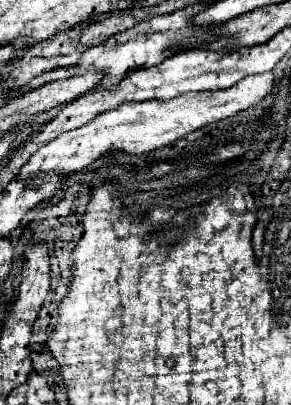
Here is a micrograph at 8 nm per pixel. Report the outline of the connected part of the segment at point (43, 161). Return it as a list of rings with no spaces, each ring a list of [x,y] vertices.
[[[252,75],[242,79],[240,83],[222,89],[222,91],[208,91],[208,93],[188,93],[180,95],[172,101],[144,101],[144,103],[124,103],[122,107],[116,107],[112,111],[106,111],[98,115],[94,121],[86,123],[84,127],[72,129],[42,149],[38,149],[18,171],[16,179],[32,179],[32,175],[48,173],[48,171],[60,171],[60,173],[72,173],[78,169],[84,169],[94,159],[108,151],[126,151],[126,153],[148,153],[158,147],[170,145],[176,139],[208,125],[214,121],[222,121],[226,117],[236,115],[242,109],[248,109],[256,105],[262,97],[266,97],[272,91],[274,75]]]

